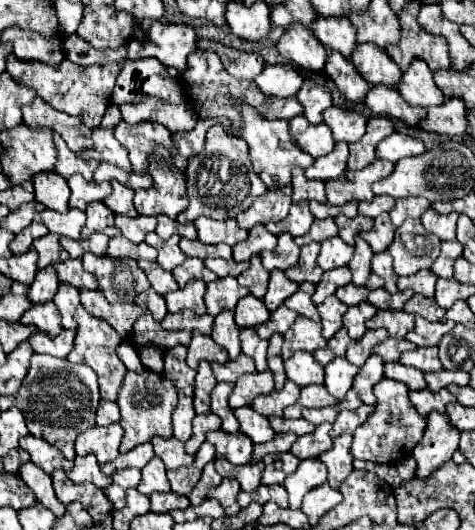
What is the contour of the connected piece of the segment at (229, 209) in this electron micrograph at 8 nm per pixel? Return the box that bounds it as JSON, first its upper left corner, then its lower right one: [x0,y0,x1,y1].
[176,126,266,224]

